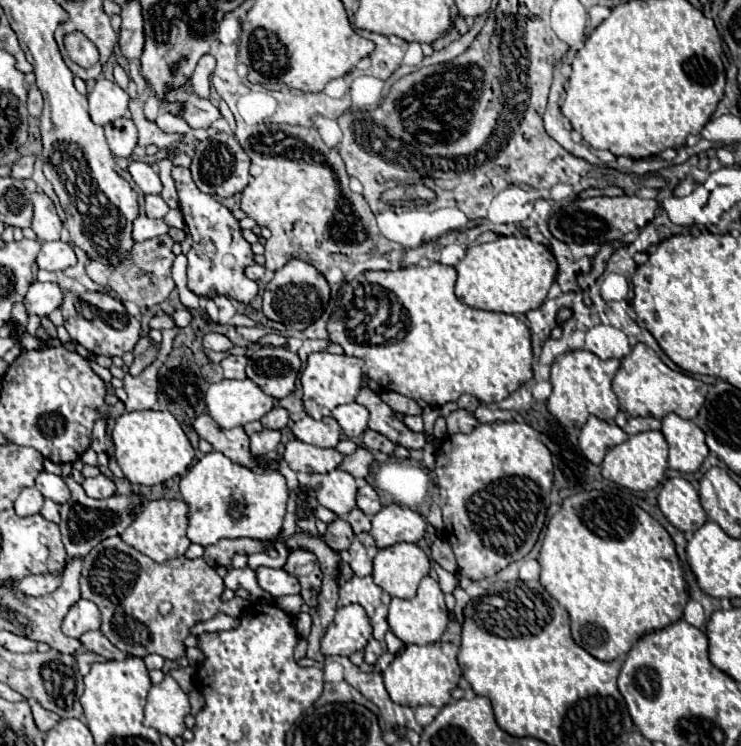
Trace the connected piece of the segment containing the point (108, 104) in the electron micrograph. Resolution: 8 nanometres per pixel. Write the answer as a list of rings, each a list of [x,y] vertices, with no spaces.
[[[99,78],[95,88],[89,92],[89,116],[99,126],[105,126],[117,118],[125,118],[127,104],[127,92],[105,78]]]

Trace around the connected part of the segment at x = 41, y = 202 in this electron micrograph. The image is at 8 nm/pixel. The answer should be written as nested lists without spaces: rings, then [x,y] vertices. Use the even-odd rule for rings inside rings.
[[[31,194],[33,200],[33,230],[41,242],[59,240],[61,234],[61,220],[55,212],[53,202],[45,194]]]

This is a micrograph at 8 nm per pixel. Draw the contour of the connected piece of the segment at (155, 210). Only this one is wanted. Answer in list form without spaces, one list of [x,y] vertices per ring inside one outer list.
[[[145,196],[145,214],[149,218],[163,218],[169,212],[169,206],[161,196]]]

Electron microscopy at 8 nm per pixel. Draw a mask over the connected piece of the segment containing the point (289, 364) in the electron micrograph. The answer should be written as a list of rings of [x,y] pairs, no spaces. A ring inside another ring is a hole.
[[[261,346],[249,354],[247,378],[251,378],[265,394],[281,400],[293,394],[301,376],[301,360],[287,348]]]

